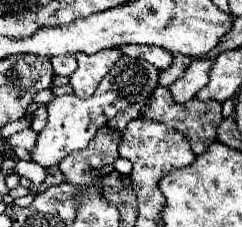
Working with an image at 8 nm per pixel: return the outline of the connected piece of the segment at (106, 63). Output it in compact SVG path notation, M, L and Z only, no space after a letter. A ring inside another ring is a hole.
M102 50L96 54L76 54L78 68L70 76L70 86L78 98L88 98L94 94L96 86L104 78L104 74L114 66L114 62L122 56L120 50Z

